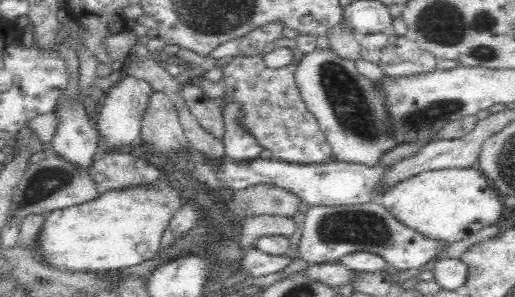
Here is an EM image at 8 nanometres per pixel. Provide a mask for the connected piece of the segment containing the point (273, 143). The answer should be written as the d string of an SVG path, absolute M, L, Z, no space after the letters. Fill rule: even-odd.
M282 37L265 47L261 54L234 57L231 62L224 64L223 76L219 82L211 82L204 74L193 74L189 81L213 99L222 113L229 102L236 105L240 114L238 123L262 148L271 151L271 158L297 164L325 163L332 154L331 145L327 141L327 135L321 130L317 117L307 107L295 78L297 66L301 64L303 56L305 53L299 50L295 39ZM279 47L291 49L295 60L283 68L265 66L262 56Z

